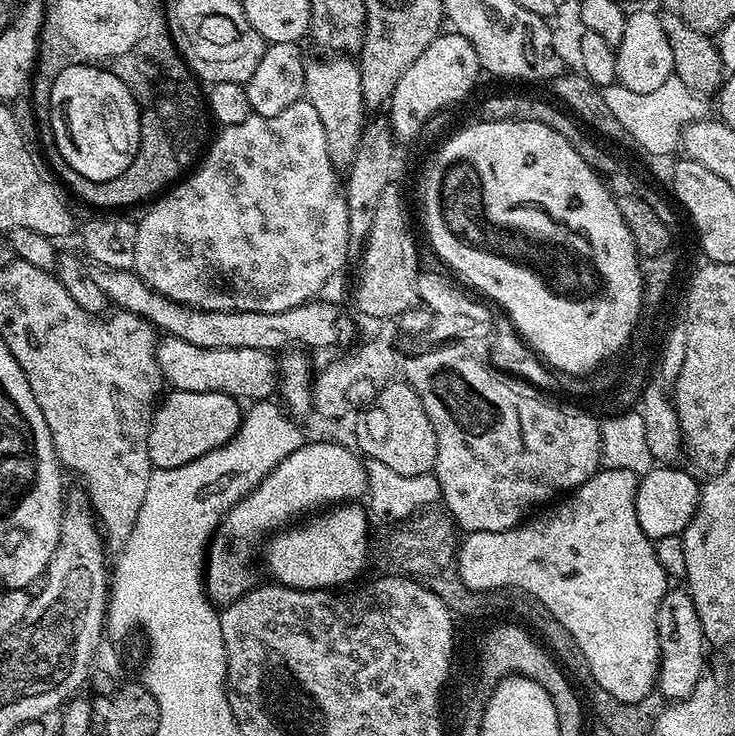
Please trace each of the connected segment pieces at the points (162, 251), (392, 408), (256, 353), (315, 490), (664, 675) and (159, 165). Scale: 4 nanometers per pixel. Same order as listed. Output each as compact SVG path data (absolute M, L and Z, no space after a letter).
M305 98L294 102L294 106L289 106L287 110L282 110L282 114L274 114L274 118L253 114L246 118L246 122L229 124L219 131L220 137L211 141L195 171L185 175L175 186L169 187L159 198L153 199L147 205L148 213L139 217L136 225L138 243L134 245L134 271L154 290L158 290L158 294L207 312L274 314L317 299L323 293L320 291L331 282L332 276L338 275L344 263L350 259L350 218L346 216L346 198L341 177L336 177L339 176L338 169L330 162L330 149L326 146L326 130L322 130L322 118L318 118L314 106L310 106Z
M400 378L393 380L359 416L355 447L368 460L382 462L395 473L404 475L426 475L435 469L438 438L434 434L434 426L430 426L430 418L426 418L422 398L418 398L411 384Z
M165 335L157 343L156 361L165 385L178 392L217 392L241 402L255 402L269 399L278 388L277 357L262 350L190 346L182 338Z
M320 440L317 444L305 442L294 454L282 458L282 462L249 496L243 496L224 515L224 519L216 528L216 533L212 535L212 543L208 546L204 566L204 590L208 593L208 598L213 604L217 606L233 604L235 600L245 596L251 588L257 587L258 579L256 580L256 572L252 569L252 563L255 560L257 563L270 534L307 517L309 514L319 513L329 506L359 501L361 499L359 496L363 497L367 493L365 461L351 447L349 448L343 448L340 444L331 444L328 440Z
M673 587L662 598L656 615L658 646L660 647L660 672L656 675L656 688L665 696L665 701L684 700L694 690L694 686L705 675L704 635L702 622L698 622L698 610L694 610L692 596L683 587Z
M140 117L140 145L136 151L136 157L130 162L130 166L126 166L126 170L122 170L122 174L118 174L118 178L103 180L97 184L93 180L82 178L82 174L78 174L78 170L74 170L70 166L70 162L66 162L66 158L60 160L62 154L58 150L58 146L48 148L44 156L49 164L47 167L63 181L66 188L66 183L68 183L67 191L69 193L72 191L78 199L100 208L96 210L128 210L124 208L130 207L131 204L142 203L141 205L143 205L145 202L159 197L165 189L175 185L181 175L172 153L168 152L166 143L157 137L156 132L154 118Z

